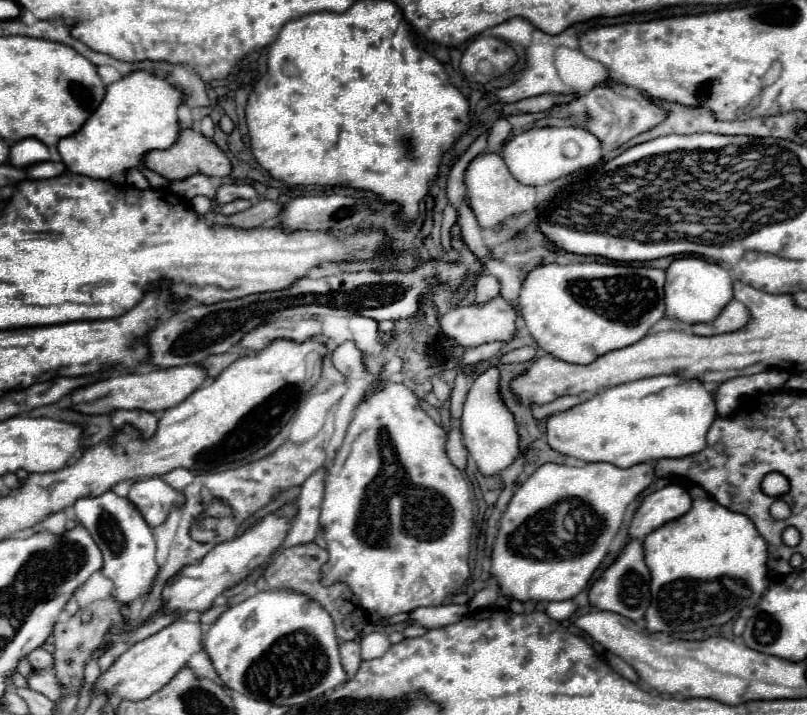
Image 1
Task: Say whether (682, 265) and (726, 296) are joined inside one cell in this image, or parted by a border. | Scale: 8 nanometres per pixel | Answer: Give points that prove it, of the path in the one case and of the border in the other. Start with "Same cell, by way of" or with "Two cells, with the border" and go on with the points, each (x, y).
Same cell, by way of (704, 277)

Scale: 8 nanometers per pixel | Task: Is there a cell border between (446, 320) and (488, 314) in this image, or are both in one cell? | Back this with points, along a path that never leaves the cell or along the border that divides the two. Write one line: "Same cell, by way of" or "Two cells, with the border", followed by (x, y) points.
Same cell, by way of (457, 314)

